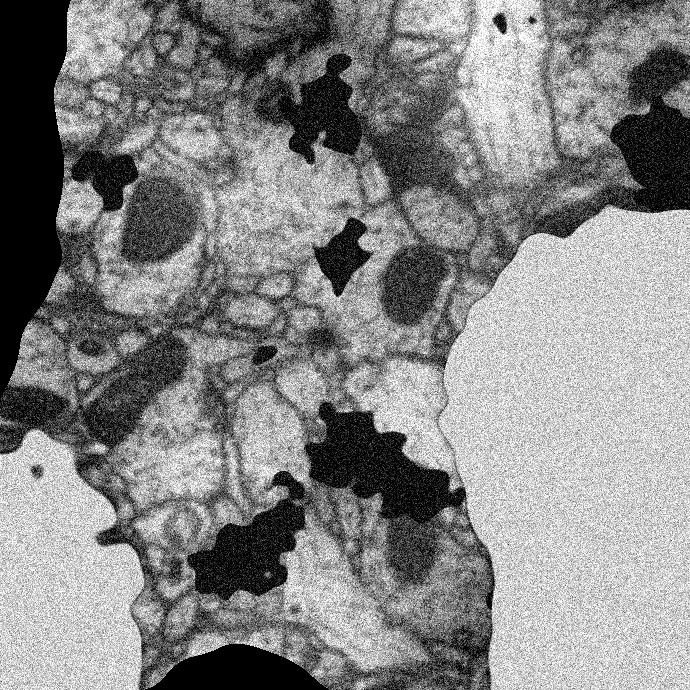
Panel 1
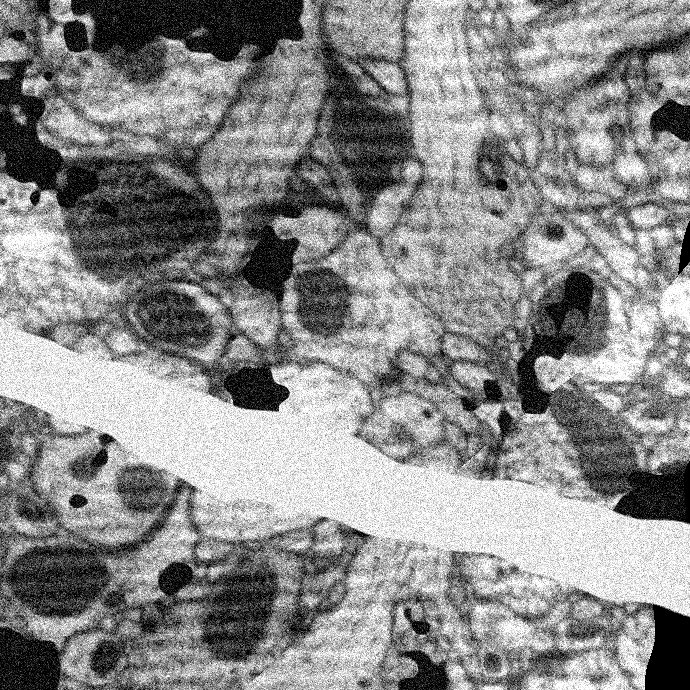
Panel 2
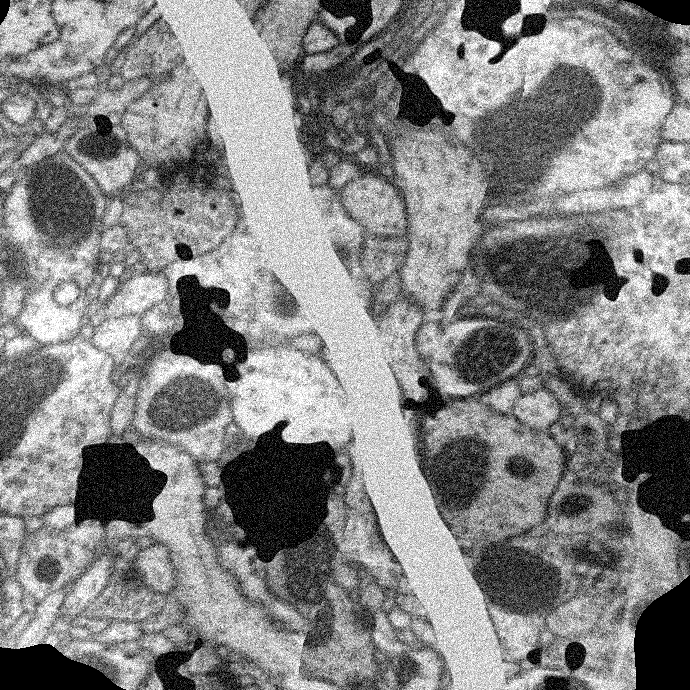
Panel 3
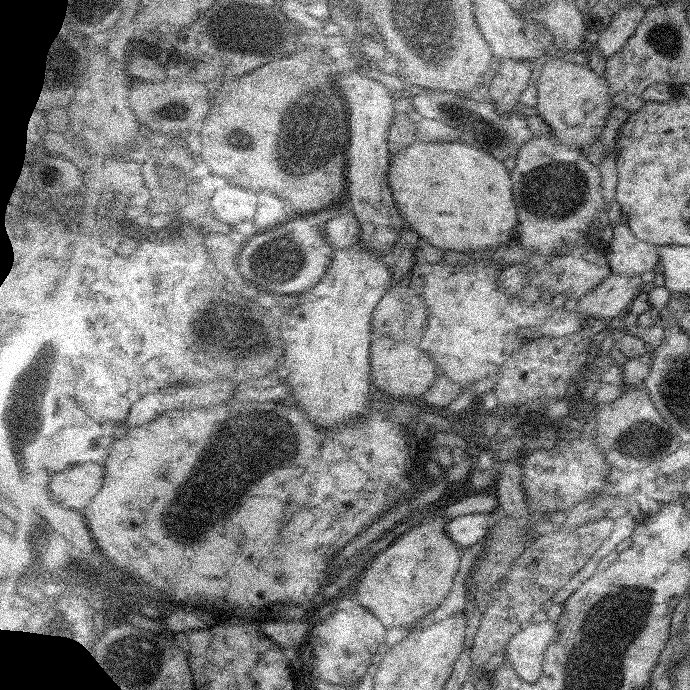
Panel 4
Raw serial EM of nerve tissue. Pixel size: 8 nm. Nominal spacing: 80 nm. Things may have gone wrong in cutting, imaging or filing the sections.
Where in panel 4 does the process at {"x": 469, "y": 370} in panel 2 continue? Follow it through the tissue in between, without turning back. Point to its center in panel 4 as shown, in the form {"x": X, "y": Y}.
{"x": 628, "y": 255}

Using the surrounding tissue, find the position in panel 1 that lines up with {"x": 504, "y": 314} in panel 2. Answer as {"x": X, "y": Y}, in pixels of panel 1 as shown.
{"x": 230, "y": 233}

